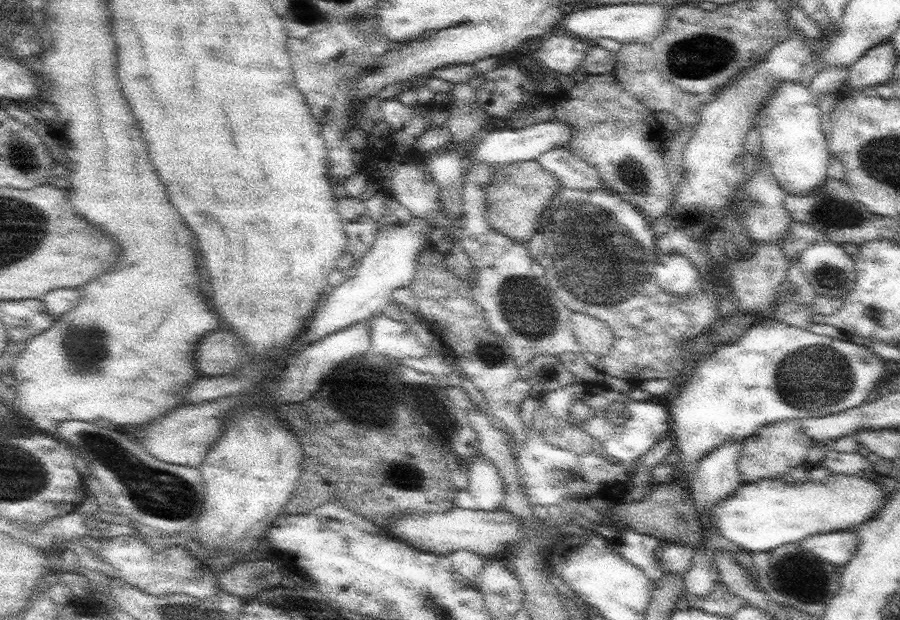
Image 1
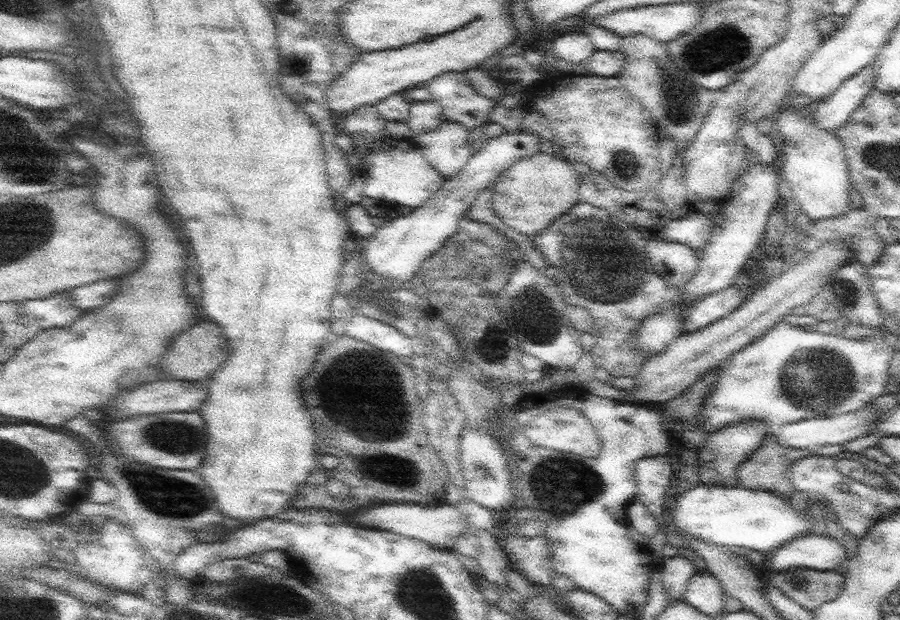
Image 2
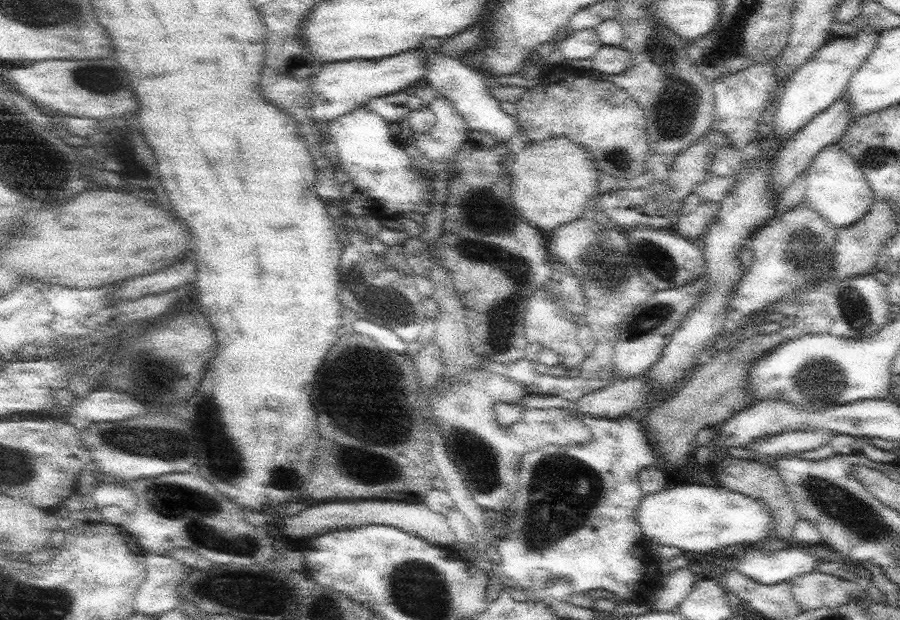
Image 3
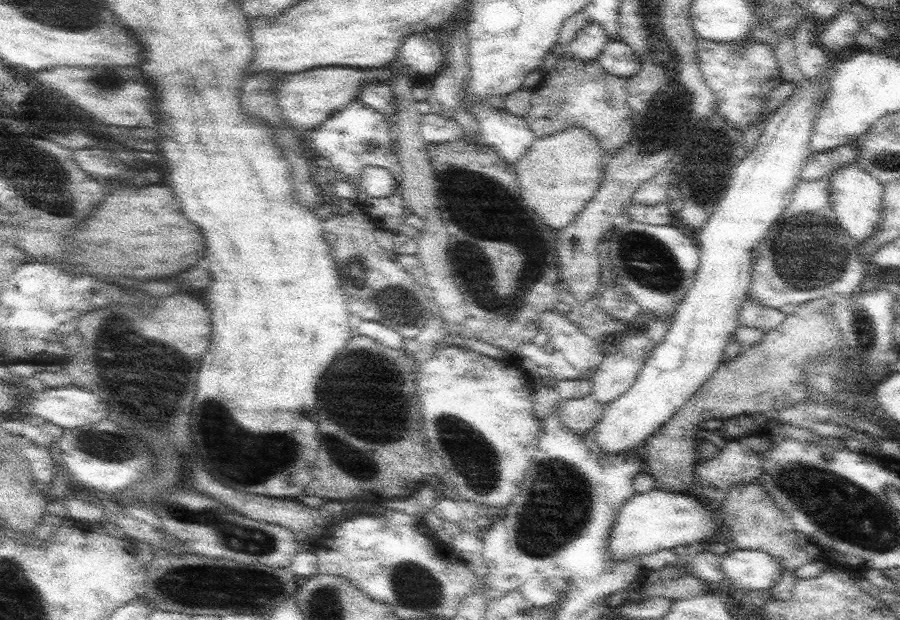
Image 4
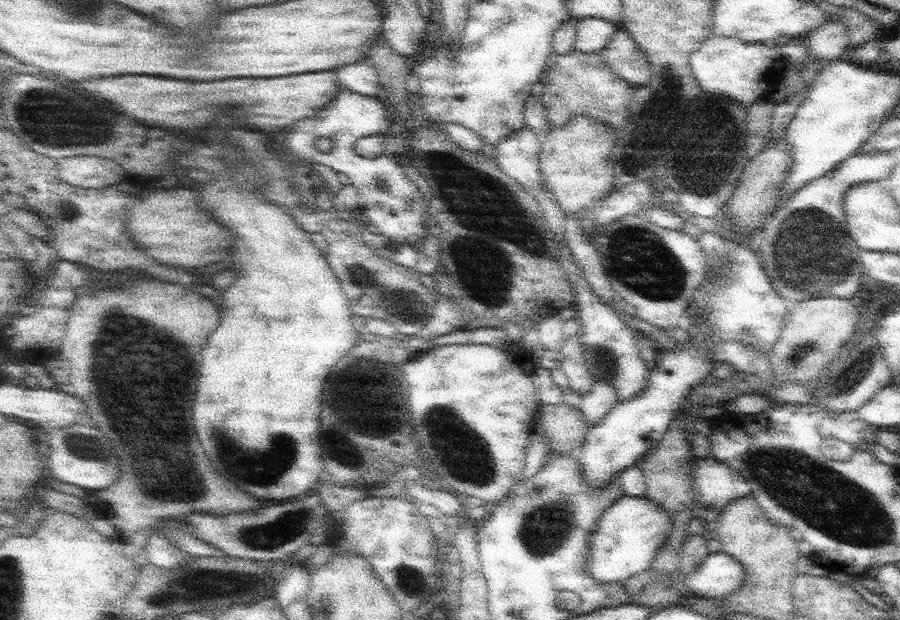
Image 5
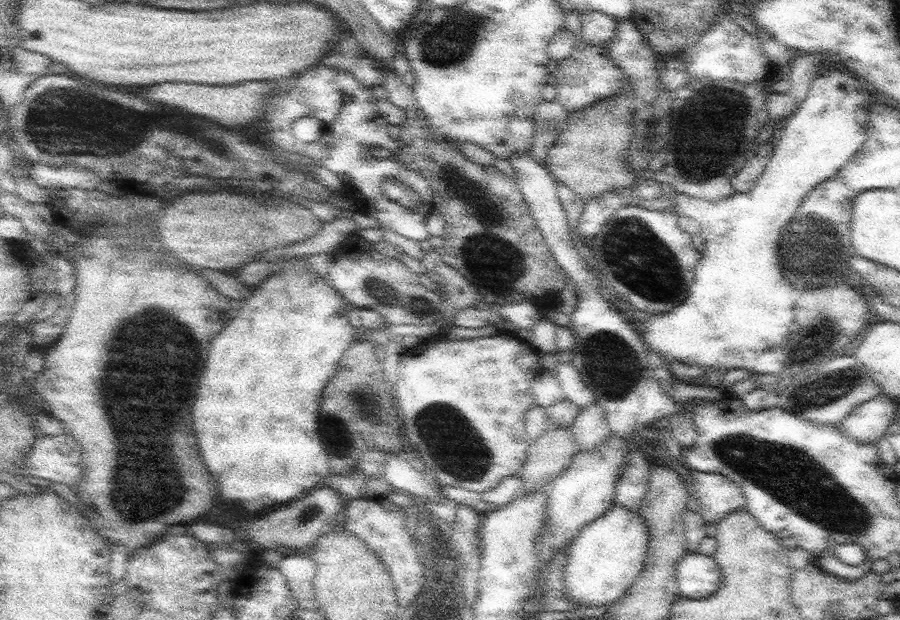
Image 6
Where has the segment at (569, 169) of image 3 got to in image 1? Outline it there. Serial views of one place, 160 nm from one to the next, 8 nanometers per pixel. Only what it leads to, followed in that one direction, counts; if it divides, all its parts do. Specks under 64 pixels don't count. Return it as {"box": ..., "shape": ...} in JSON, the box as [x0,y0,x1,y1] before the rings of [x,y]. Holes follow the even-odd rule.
{"box":[486,160,562,243],"shape":[[[538,160],[516,162],[498,169],[486,189],[488,223],[494,231],[502,233],[518,243],[528,242],[536,234],[542,212],[552,204],[560,192],[562,183],[554,173],[544,169]]]}

